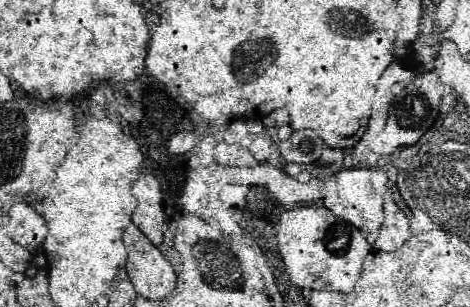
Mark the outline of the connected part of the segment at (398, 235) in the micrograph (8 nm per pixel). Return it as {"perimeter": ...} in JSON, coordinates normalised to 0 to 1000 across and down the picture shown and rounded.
{"perimeter":[[[834,651],[817,664],[817,684],[821,684],[821,710],[804,756],[804,782],[796,808],[813,821],[838,821],[877,769],[877,749],[872,749],[868,704]]]}

